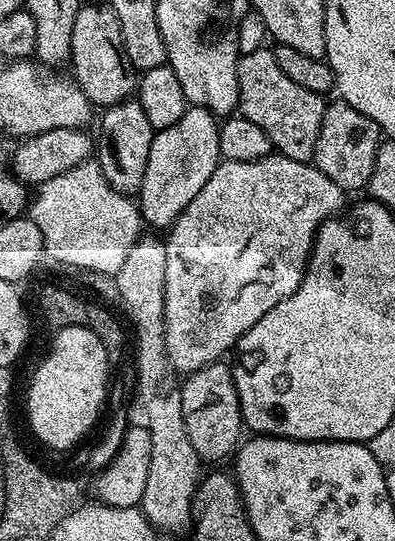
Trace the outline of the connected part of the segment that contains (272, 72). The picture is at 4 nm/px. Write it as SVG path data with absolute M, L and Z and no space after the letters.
M253 49L250 53L242 52L237 58L237 78L239 79L239 106L240 116L251 119L271 139L274 150L280 156L296 161L312 162L313 152L315 151L315 139L319 139L319 127L323 123L323 115L327 104L326 98L315 91L307 91L307 87L299 87L292 79L287 79L275 63L273 49Z

